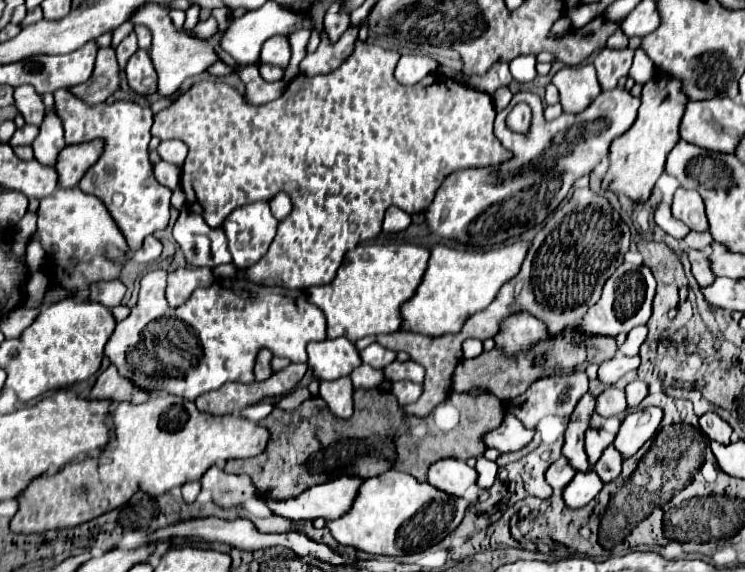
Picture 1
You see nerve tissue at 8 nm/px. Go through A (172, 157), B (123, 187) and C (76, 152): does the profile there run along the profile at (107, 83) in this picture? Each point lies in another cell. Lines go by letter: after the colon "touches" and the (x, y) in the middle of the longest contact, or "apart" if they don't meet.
A: apart
B: touches (84, 100)
C: apart

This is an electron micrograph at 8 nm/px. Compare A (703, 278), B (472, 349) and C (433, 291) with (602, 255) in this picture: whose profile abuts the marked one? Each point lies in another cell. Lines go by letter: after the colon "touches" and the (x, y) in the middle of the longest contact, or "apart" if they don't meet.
A: apart
B: touches (476, 338)
C: touches (521, 265)

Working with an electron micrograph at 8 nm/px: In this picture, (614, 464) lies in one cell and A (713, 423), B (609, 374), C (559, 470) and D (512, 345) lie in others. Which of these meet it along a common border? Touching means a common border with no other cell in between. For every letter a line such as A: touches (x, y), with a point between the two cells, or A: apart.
A: apart
B: apart
C: apart
D: apart

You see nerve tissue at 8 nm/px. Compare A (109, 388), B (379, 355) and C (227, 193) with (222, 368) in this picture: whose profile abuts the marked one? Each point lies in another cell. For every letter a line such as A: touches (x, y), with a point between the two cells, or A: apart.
A: touches (129, 379)
B: apart
C: touches (273, 285)

